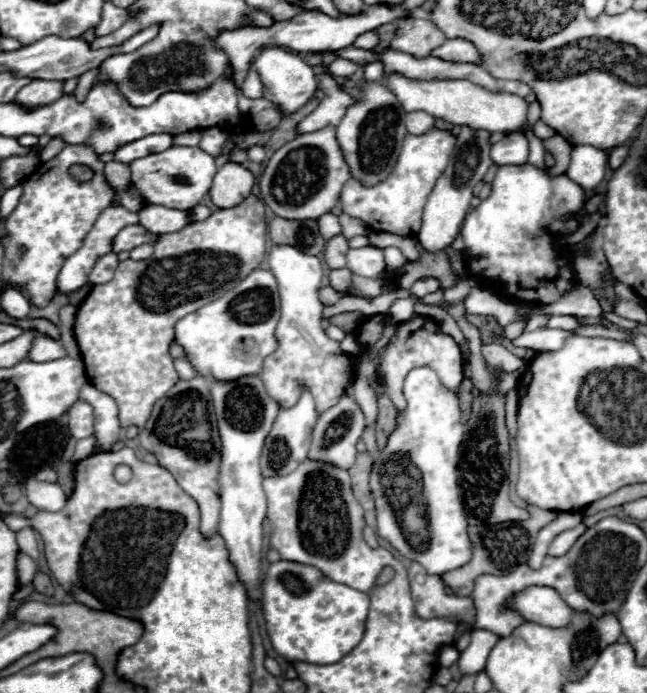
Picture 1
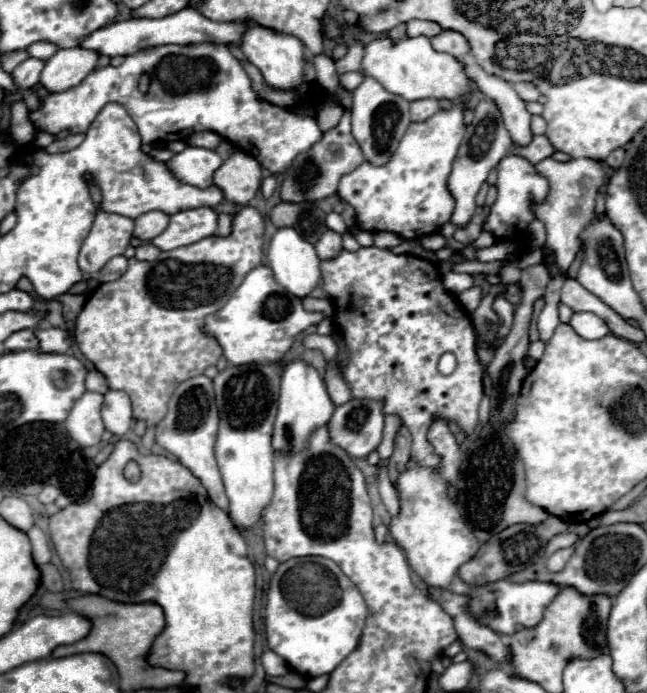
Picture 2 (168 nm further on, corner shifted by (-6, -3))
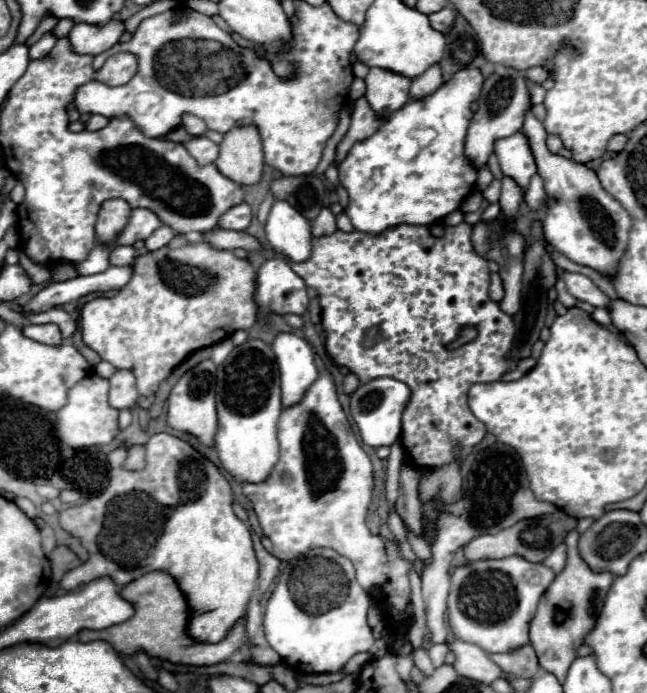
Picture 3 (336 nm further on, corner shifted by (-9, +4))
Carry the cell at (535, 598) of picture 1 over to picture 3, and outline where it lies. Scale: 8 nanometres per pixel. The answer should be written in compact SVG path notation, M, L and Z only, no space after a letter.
M521 557L475 561L455 567L447 599L447 619L453 633L461 641L481 645L487 653L503 653L527 645L525 623L533 619L537 603L553 583L553 577L555 573L543 563L529 563Z

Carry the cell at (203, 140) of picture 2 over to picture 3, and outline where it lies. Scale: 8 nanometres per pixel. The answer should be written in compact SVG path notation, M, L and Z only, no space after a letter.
M185 115L183 117L183 129L193 135L193 137L203 137L207 133L207 125L199 119L199 117L193 117L193 115Z

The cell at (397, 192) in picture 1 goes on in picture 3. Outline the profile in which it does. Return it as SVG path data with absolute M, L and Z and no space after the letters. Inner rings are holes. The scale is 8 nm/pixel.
M461 69L457 71L447 83L437 89L437 93L421 99L421 101L409 101L405 109L393 113L387 123L379 127L377 133L373 133L367 141L353 145L349 155L339 163L339 179L341 185L349 193L349 207L347 215L357 231L377 235L389 227L397 225L433 225L459 209L459 205L465 201L465 197L473 191L477 171L469 167L465 155L463 155L463 143L465 133L469 127L469 119L473 115L471 103L479 99L483 87L483 75L479 69ZM419 129L431 129L433 139L419 149Z

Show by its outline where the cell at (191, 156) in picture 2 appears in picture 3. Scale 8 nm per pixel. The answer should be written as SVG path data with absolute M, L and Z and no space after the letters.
M193 137L189 141L185 141L185 149L189 151L189 155L199 163L199 165L209 165L217 159L219 147L207 139L207 137Z

